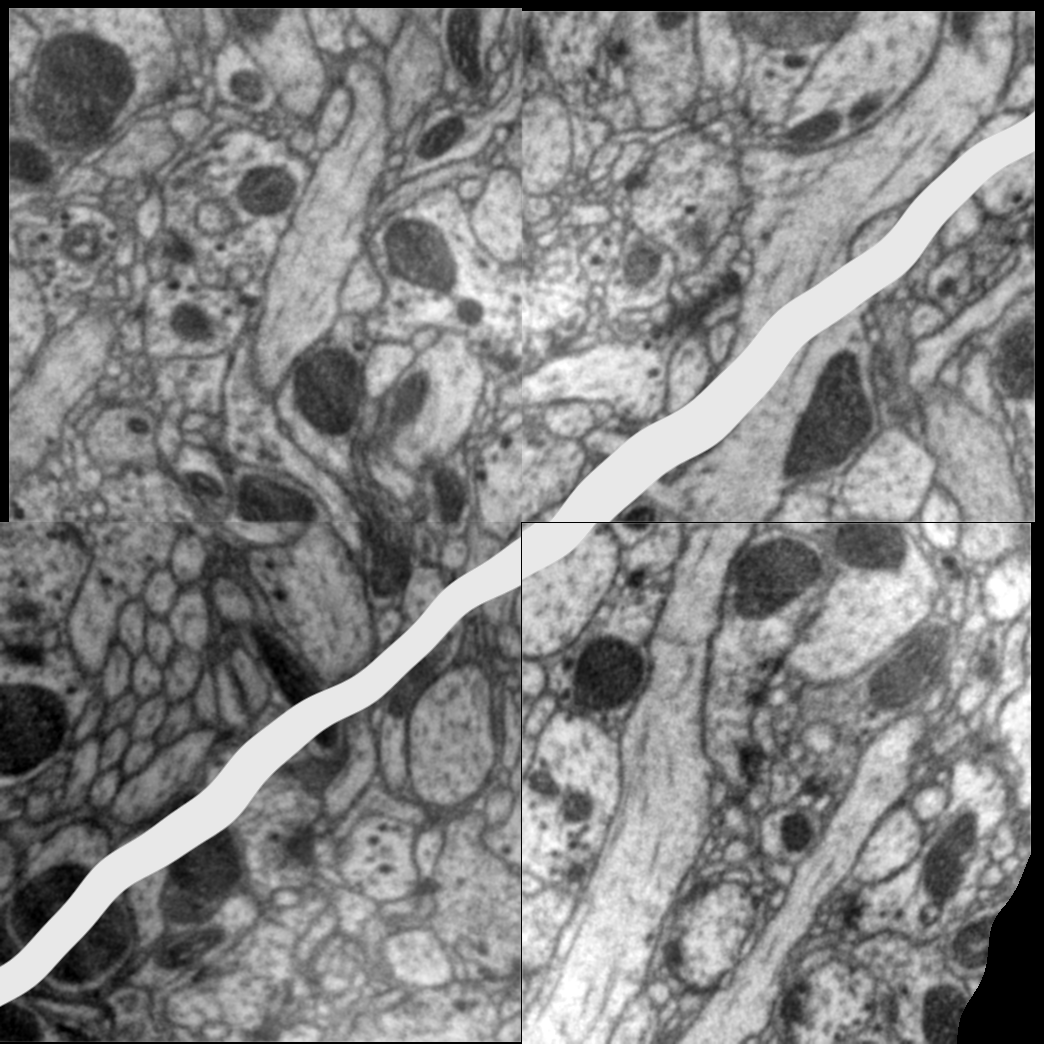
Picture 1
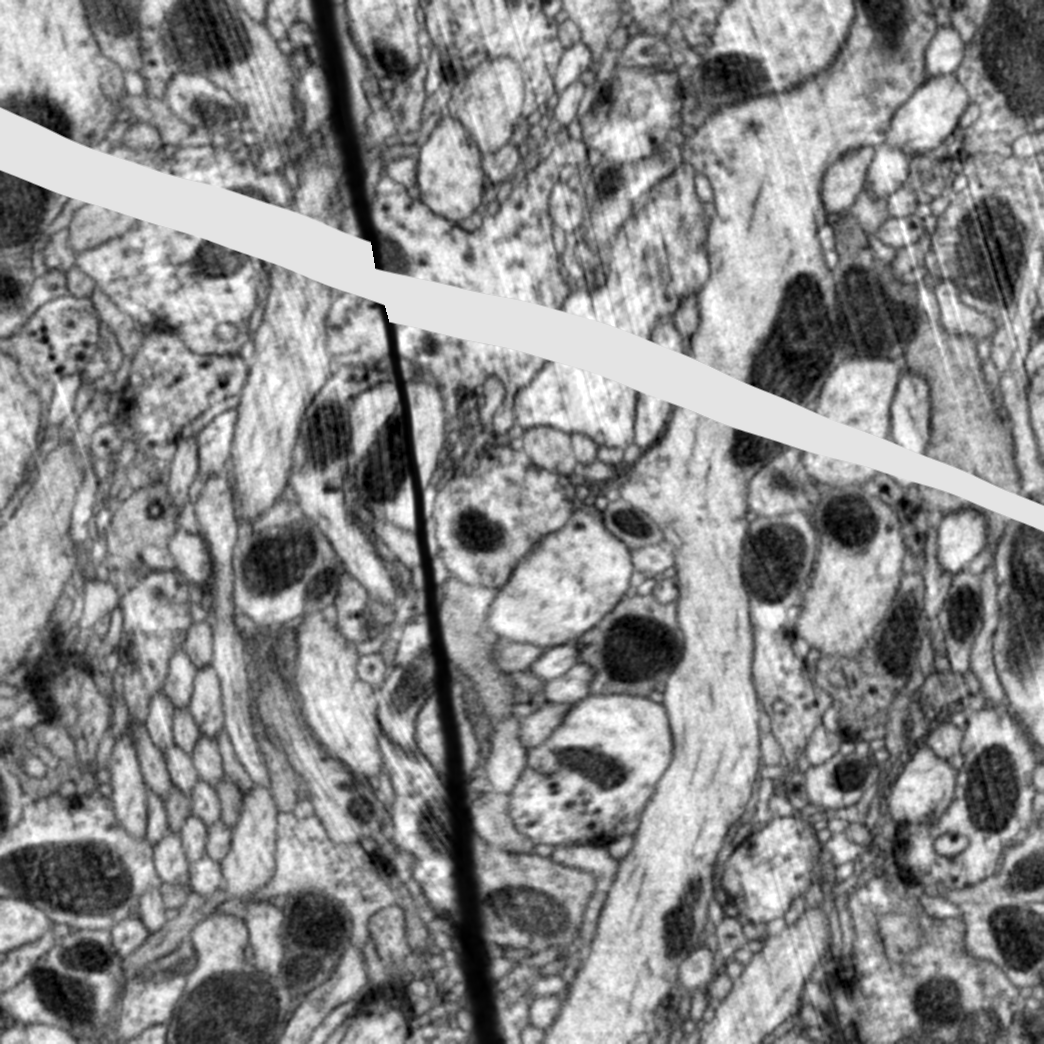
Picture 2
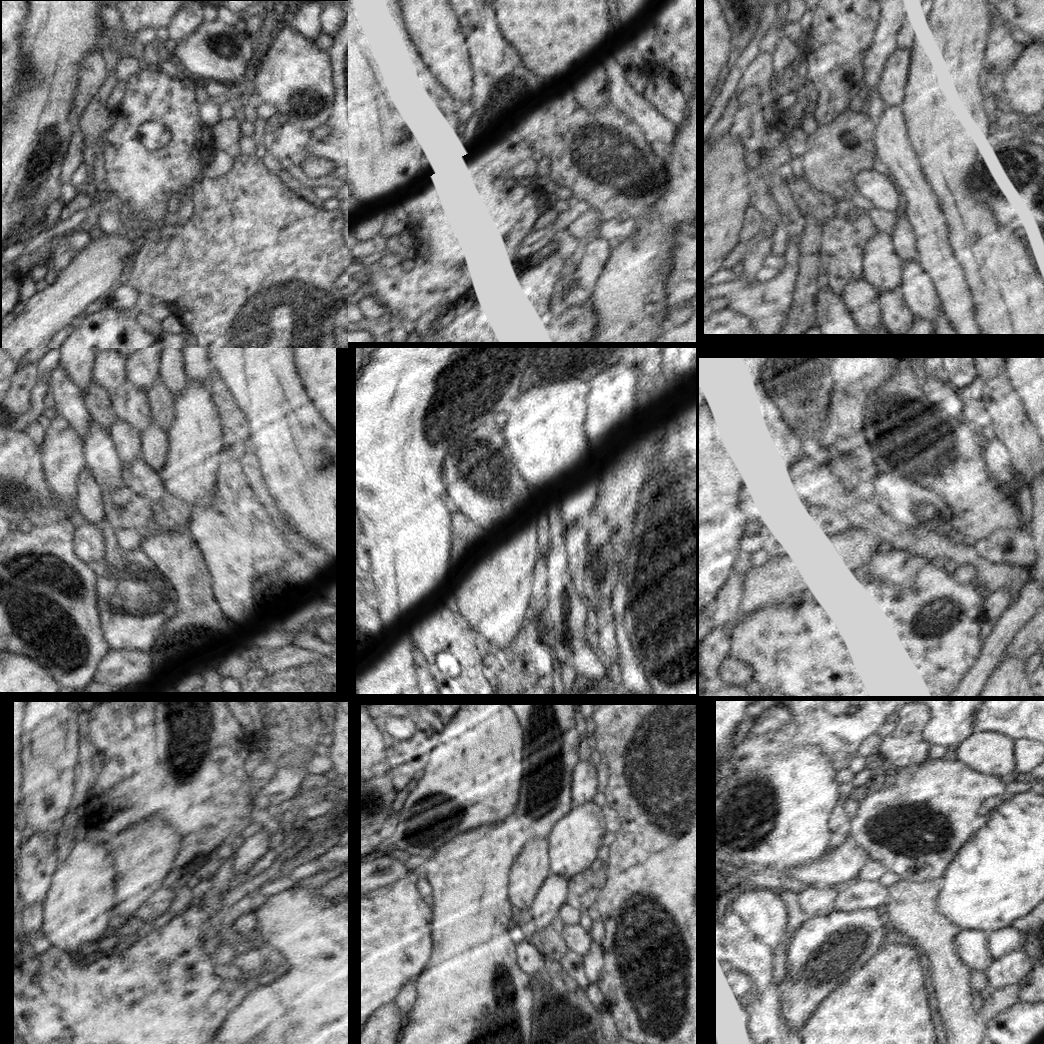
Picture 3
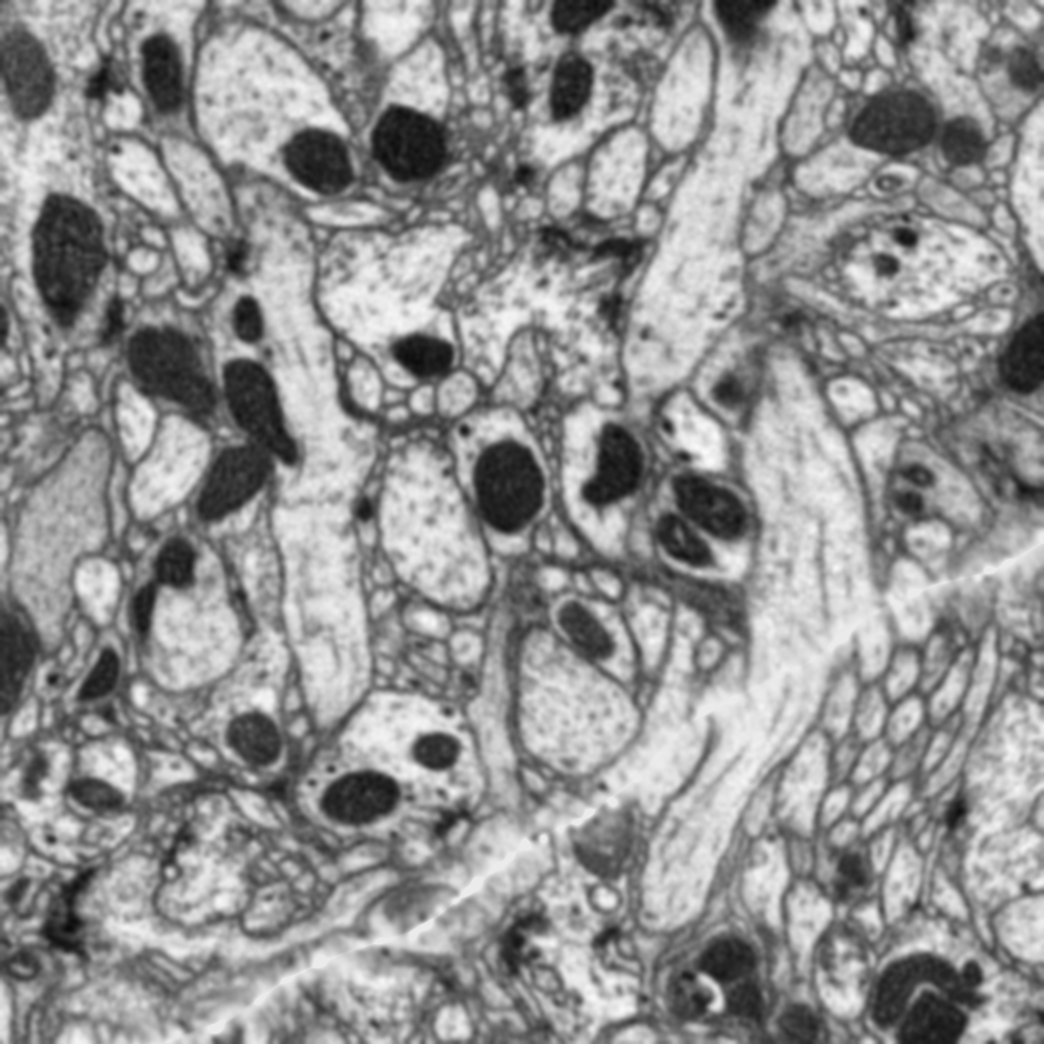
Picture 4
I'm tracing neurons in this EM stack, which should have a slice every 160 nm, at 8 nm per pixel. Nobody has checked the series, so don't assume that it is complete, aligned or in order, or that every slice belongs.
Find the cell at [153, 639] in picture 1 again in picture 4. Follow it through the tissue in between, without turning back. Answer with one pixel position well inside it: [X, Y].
[902, 678]

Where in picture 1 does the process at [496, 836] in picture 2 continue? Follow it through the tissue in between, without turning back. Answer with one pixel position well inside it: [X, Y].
[499, 804]

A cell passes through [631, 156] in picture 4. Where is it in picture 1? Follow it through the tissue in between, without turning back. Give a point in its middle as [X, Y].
[503, 219]

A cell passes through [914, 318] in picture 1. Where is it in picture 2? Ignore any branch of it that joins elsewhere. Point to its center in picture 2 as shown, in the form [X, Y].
[898, 232]

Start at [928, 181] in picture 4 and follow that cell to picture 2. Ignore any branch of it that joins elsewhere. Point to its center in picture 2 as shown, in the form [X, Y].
[103, 219]

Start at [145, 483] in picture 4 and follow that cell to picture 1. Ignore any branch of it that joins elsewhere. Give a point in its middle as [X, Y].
[885, 486]

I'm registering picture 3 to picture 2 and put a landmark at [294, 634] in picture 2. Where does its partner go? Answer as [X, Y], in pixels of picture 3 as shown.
[1014, 244]

